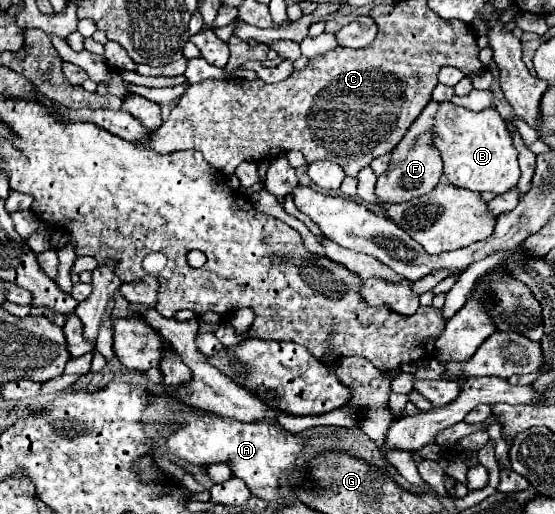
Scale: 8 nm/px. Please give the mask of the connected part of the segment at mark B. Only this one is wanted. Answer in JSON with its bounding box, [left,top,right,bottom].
[434,102,518,194]

